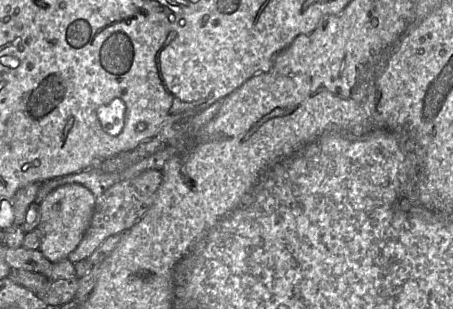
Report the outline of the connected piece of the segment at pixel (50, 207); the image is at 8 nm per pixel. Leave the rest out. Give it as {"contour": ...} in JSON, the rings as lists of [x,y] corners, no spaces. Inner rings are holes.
{"contour":[[[67,184],[53,190],[40,203],[38,228],[41,233],[41,243],[39,251],[52,264],[67,259],[68,255],[77,248],[90,226],[95,202],[96,197],[83,185]]]}

